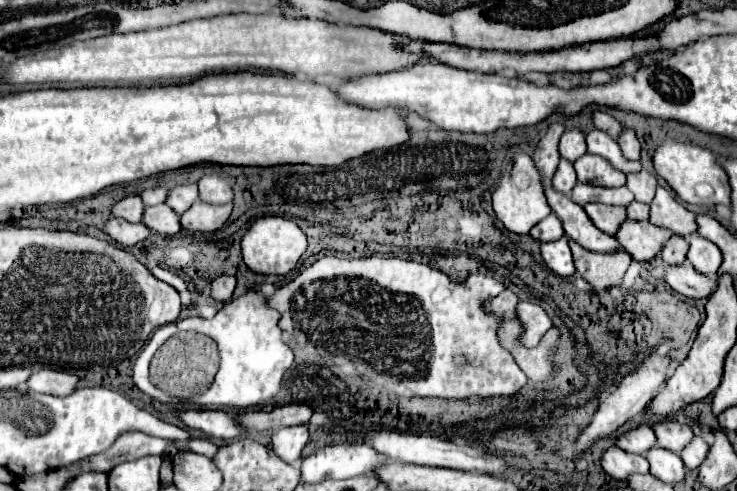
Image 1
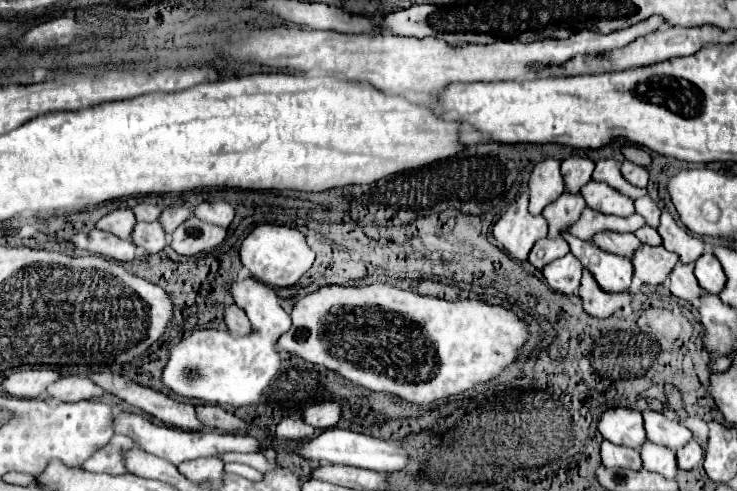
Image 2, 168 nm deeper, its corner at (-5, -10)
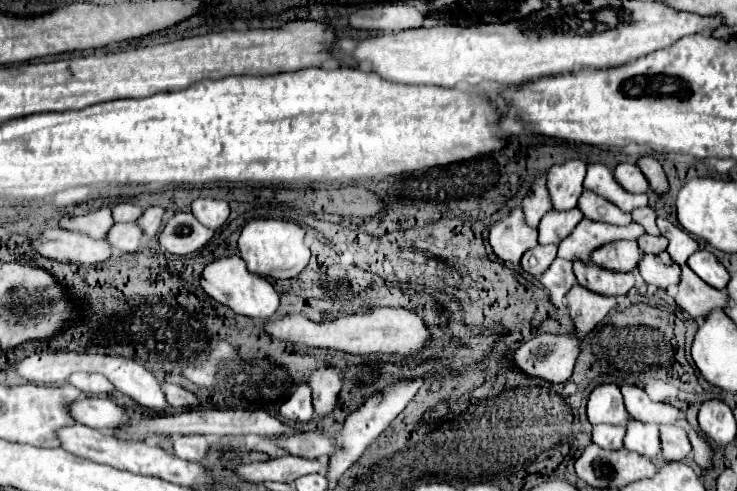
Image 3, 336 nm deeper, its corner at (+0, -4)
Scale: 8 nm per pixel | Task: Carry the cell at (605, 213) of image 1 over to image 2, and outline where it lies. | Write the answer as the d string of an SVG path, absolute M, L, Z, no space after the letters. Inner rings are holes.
M601 232L601 236L593 238L593 244L597 244L597 248L609 254L617 254L625 258L631 258L635 250L641 248L641 242L637 240L635 234L617 234L617 232Z

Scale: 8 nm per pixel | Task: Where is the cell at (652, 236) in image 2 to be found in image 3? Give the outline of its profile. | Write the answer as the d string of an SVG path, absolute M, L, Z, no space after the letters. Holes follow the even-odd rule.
M642 234L636 242L638 242L640 250L644 250L648 254L658 254L658 252L666 250L666 246L668 246L668 240L664 236L650 236L650 234Z

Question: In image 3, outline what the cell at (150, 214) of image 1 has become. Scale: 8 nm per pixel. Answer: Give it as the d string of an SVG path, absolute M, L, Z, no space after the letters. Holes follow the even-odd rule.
M136 222L114 224L112 230L108 232L108 242L122 252L136 252L142 246L142 240L144 240L144 232L140 230L140 226L136 226Z

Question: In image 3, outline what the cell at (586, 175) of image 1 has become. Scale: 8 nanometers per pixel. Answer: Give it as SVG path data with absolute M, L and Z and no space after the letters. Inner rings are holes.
M584 190L580 194L578 208L582 210L582 214L586 218L598 220L598 222L624 226L624 224L628 224L632 220L632 216L628 212L622 212L618 206L614 206L606 198L600 198L600 194L594 194L594 192L588 192L588 190Z

